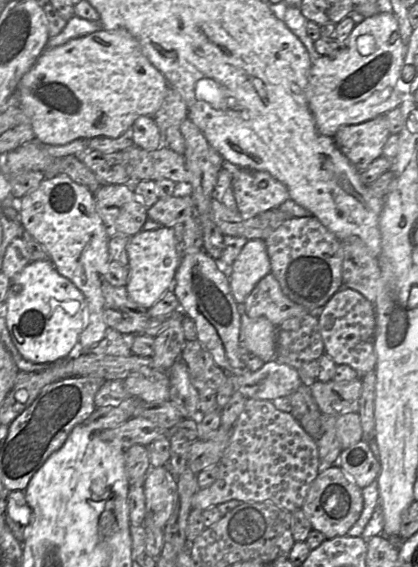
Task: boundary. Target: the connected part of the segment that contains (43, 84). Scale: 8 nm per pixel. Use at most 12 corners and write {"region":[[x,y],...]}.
{"region":[[123,28],[45,48],[17,85],[38,142],[116,138],[166,78]]}

